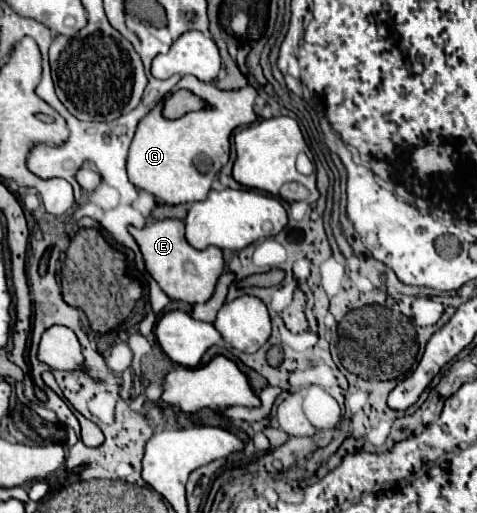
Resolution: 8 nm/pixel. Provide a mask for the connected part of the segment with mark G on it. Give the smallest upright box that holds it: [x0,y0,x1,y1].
[128,75,256,205]

